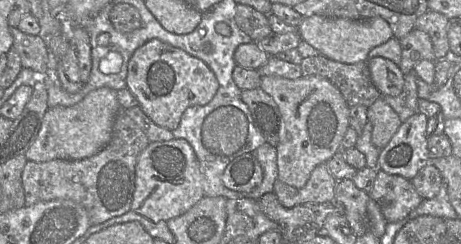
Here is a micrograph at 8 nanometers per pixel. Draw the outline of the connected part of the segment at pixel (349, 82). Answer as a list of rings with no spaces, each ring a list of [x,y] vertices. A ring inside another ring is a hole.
[[[323,55],[303,58],[302,76],[322,76],[341,92],[349,107],[371,106],[382,95],[373,84],[368,62],[341,63]]]

